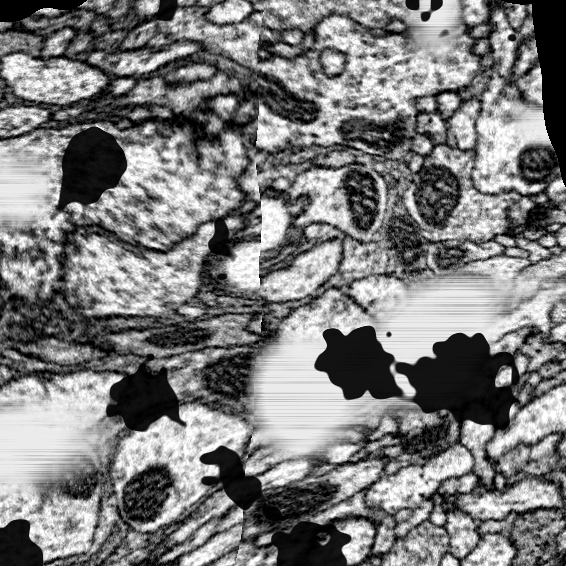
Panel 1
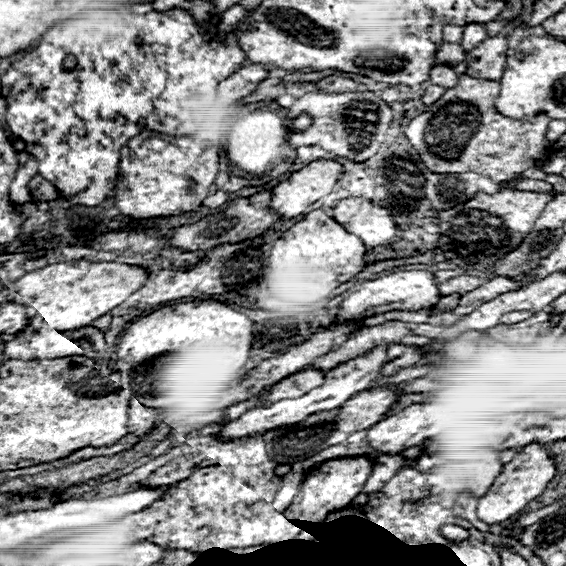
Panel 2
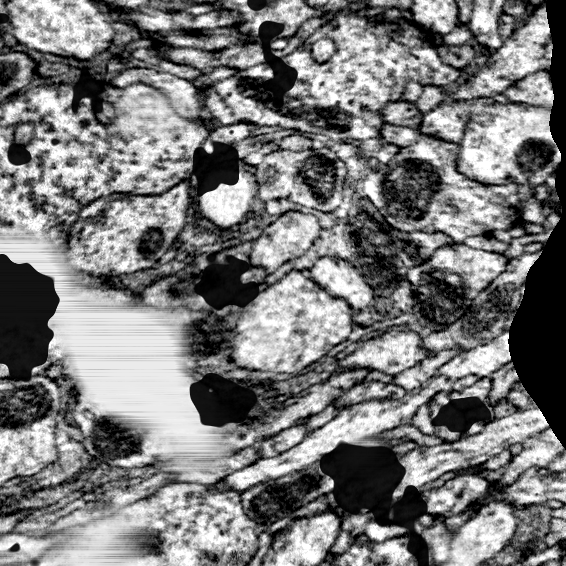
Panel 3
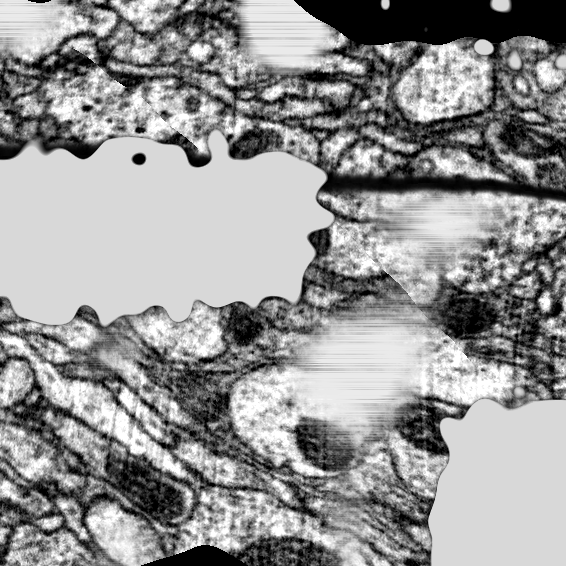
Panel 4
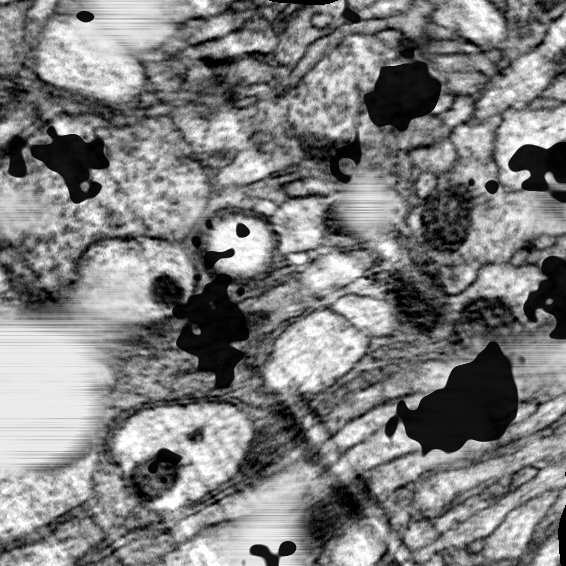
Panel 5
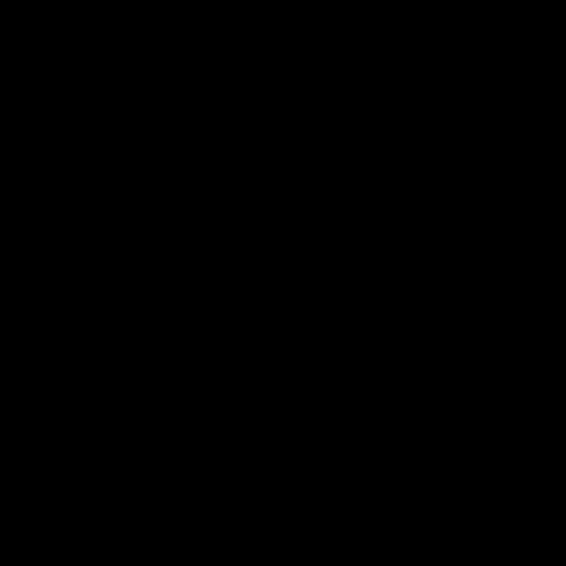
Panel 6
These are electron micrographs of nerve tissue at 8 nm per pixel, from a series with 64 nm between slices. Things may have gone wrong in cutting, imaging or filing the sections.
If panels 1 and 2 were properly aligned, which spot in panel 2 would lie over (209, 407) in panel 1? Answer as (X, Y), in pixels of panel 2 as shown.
(222, 304)

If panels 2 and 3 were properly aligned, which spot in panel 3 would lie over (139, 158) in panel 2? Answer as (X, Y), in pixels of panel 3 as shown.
(99, 217)

